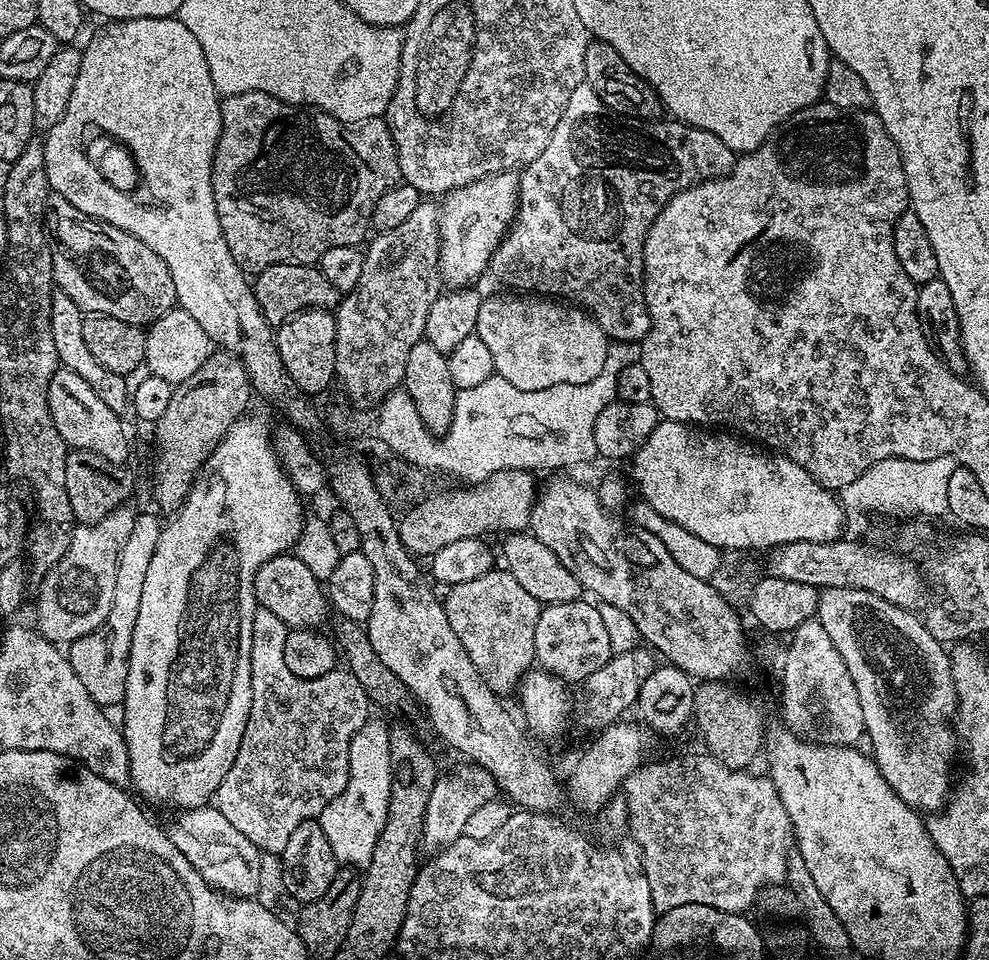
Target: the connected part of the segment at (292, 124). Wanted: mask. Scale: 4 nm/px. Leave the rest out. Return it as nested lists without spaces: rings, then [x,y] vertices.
[[[247,92],[223,97],[220,101],[220,113],[222,114],[222,130],[212,159],[214,206],[218,210],[218,222],[222,226],[226,246],[234,262],[238,262],[240,268],[259,270],[275,264],[315,265],[322,258],[322,254],[326,254],[326,250],[334,250],[334,246],[360,246],[365,243],[364,235],[373,227],[372,215],[375,203],[388,190],[401,183],[398,154],[394,146],[394,138],[388,129],[387,119],[366,120],[363,124],[355,126],[343,124],[341,120],[335,120],[328,112],[315,106],[287,104],[265,92]]]

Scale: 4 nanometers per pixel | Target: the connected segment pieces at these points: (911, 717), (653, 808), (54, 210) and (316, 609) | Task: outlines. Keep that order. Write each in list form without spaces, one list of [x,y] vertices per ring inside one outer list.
[[[825,588],[820,592],[820,601],[818,602],[818,610],[815,614],[815,619],[822,622],[823,628],[826,629],[826,634],[830,634],[830,642],[834,642],[834,650],[838,650],[838,654],[842,654],[842,662],[846,662],[846,666],[850,670],[850,678],[854,678],[854,686],[858,690],[858,702],[862,705],[862,718],[864,719],[864,731],[868,733],[873,742],[872,759],[875,760],[876,765],[880,768],[882,778],[886,778],[886,782],[890,782],[890,790],[894,790],[894,794],[898,794],[898,798],[902,798],[902,802],[906,802],[911,808],[915,808],[921,814],[936,814],[943,809],[944,805],[950,799],[950,793],[954,788],[954,780],[952,784],[952,759],[956,756],[956,744],[958,748],[958,733],[955,727],[950,726],[953,723],[956,715],[956,691],[954,690],[954,678],[952,677],[952,661],[949,653],[946,651],[945,645],[939,644],[934,638],[934,634],[930,634],[930,630],[924,625],[923,619],[915,611],[907,608],[899,608],[890,602],[886,602],[886,598],[878,598],[878,594],[870,594],[870,590],[854,590],[853,588]]]
[[[701,754],[672,756],[653,764],[645,762],[624,779],[622,795],[628,807],[626,828],[632,831],[640,847],[642,871],[650,882],[650,898],[656,913],[701,904],[744,914],[755,905],[761,888],[784,880],[786,858],[794,848],[790,814],[786,814],[774,782],[767,775],[755,776],[754,773],[731,768],[718,762],[718,758]]]
[[[49,191],[46,198],[44,222],[52,246],[52,279],[55,287],[65,292],[81,312],[106,314],[110,318],[122,318],[122,322],[147,326],[177,307],[174,278],[170,278],[166,262],[162,262],[162,258],[158,258],[158,254],[154,254],[146,242],[134,238],[134,234],[82,214],[82,210],[70,206],[66,198],[53,191]]]
[[[281,554],[262,562],[254,574],[254,594],[259,607],[268,608],[270,614],[278,614],[289,629],[319,629],[320,623],[330,616],[330,605],[321,581],[294,554]]]

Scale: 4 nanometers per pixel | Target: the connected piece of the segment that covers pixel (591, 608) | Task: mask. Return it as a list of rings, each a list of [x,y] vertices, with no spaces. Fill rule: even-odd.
[[[581,598],[574,602],[558,602],[541,607],[538,626],[534,626],[535,663],[543,671],[565,682],[583,682],[594,670],[602,670],[614,655],[609,631],[595,603],[587,604]]]

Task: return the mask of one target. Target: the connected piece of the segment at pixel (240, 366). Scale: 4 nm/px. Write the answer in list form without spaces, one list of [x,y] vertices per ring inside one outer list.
[[[213,350],[210,358],[202,362],[202,366],[186,382],[175,385],[170,407],[166,414],[154,425],[156,431],[156,456],[160,461],[156,464],[156,504],[157,509],[175,510],[180,507],[186,494],[192,489],[192,480],[200,471],[210,453],[216,449],[216,444],[230,430],[230,426],[249,411],[248,403],[254,400],[252,377],[244,368],[244,363],[237,356],[223,350]]]

